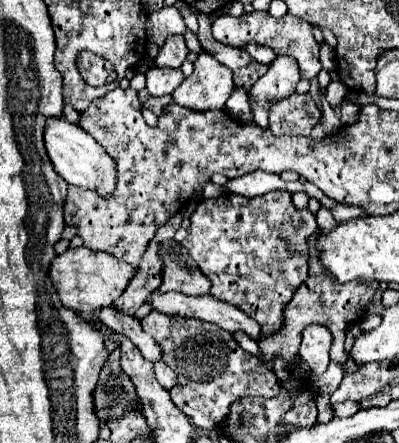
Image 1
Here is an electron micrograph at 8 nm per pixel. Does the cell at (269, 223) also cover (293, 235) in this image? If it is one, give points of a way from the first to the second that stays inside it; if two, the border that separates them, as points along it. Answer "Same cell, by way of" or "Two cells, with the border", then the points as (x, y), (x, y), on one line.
Same cell, by way of (281, 229)

